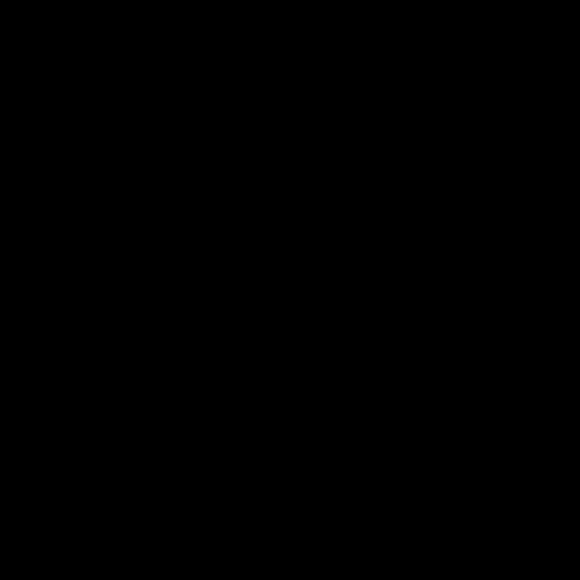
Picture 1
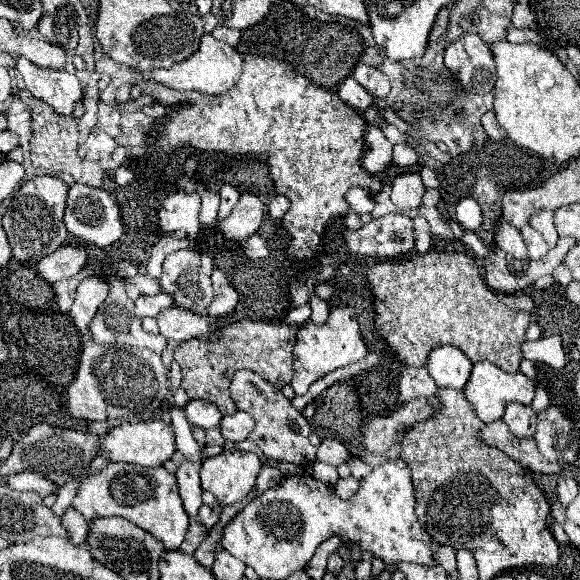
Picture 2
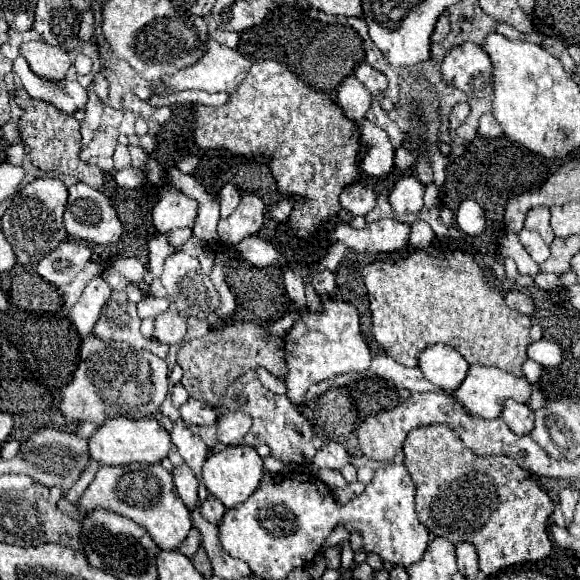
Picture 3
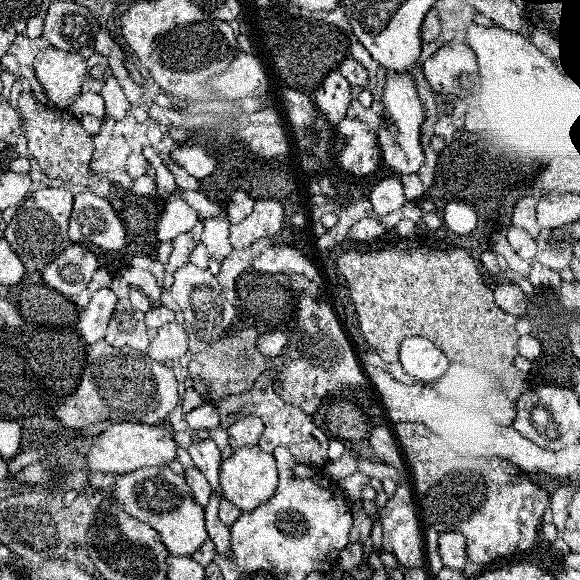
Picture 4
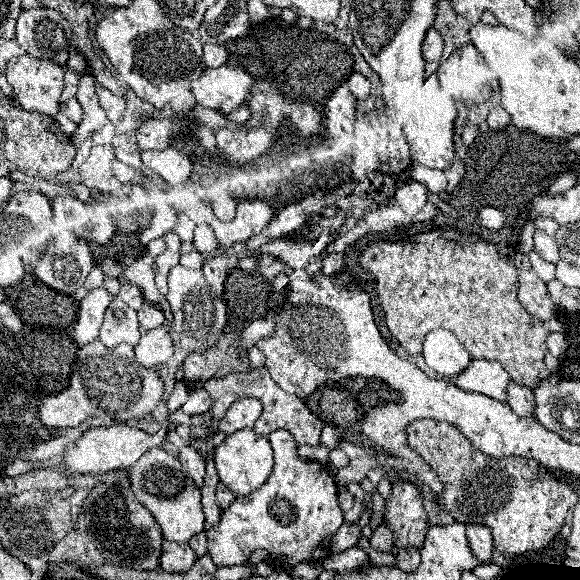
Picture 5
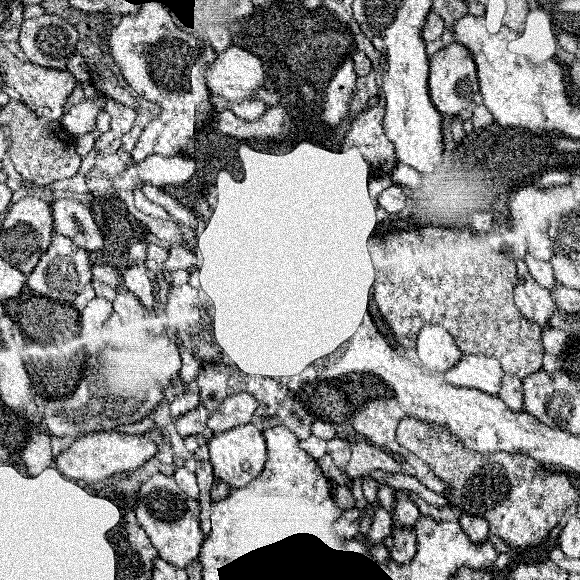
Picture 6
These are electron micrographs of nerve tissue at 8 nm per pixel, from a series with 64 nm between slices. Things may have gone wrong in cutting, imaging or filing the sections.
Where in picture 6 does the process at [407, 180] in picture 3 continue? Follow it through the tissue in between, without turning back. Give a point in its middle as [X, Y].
[393, 200]

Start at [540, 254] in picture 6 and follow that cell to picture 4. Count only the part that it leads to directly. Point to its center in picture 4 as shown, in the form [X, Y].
[522, 242]

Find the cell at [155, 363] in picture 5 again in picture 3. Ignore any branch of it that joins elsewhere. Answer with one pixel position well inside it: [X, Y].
[170, 329]

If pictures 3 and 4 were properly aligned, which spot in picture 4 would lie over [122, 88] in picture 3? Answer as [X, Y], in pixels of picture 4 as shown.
[138, 93]

